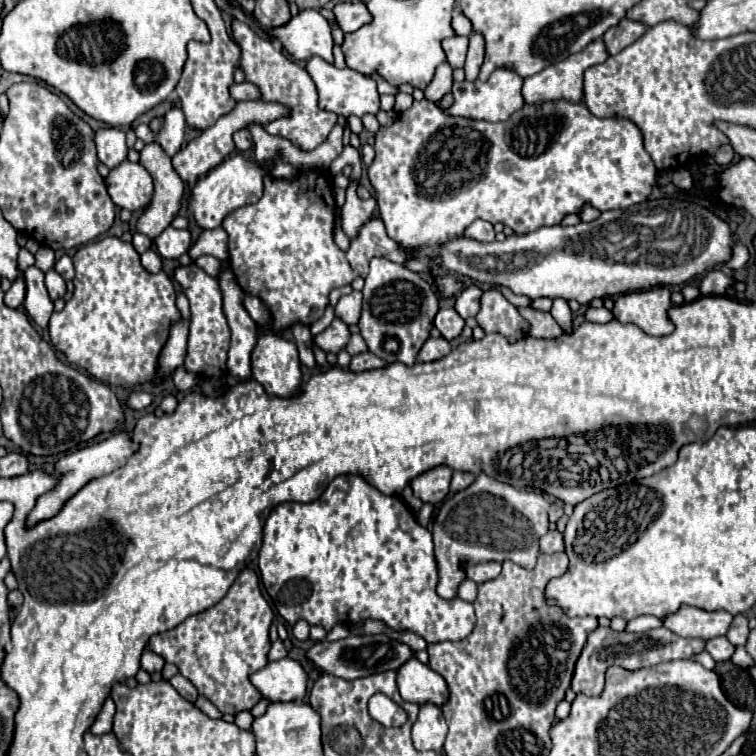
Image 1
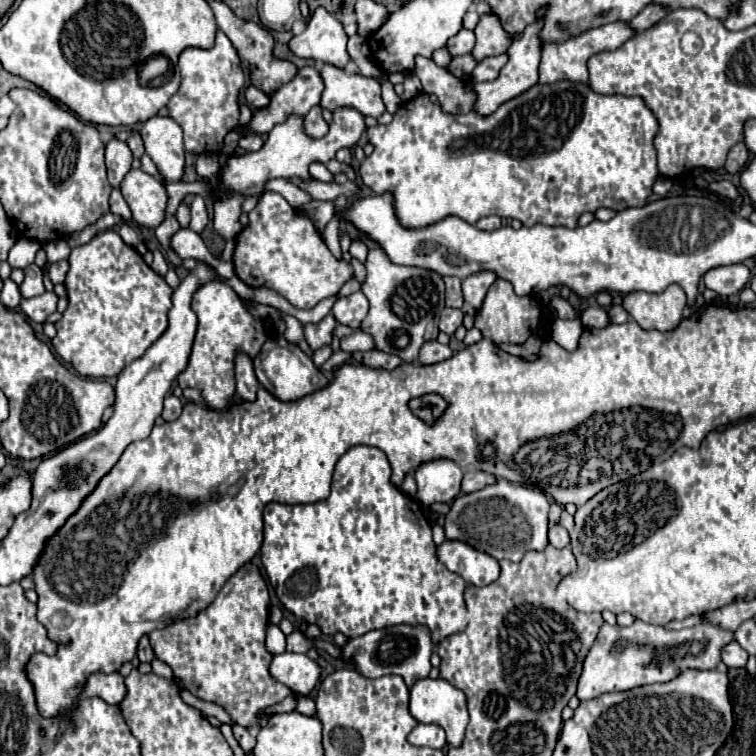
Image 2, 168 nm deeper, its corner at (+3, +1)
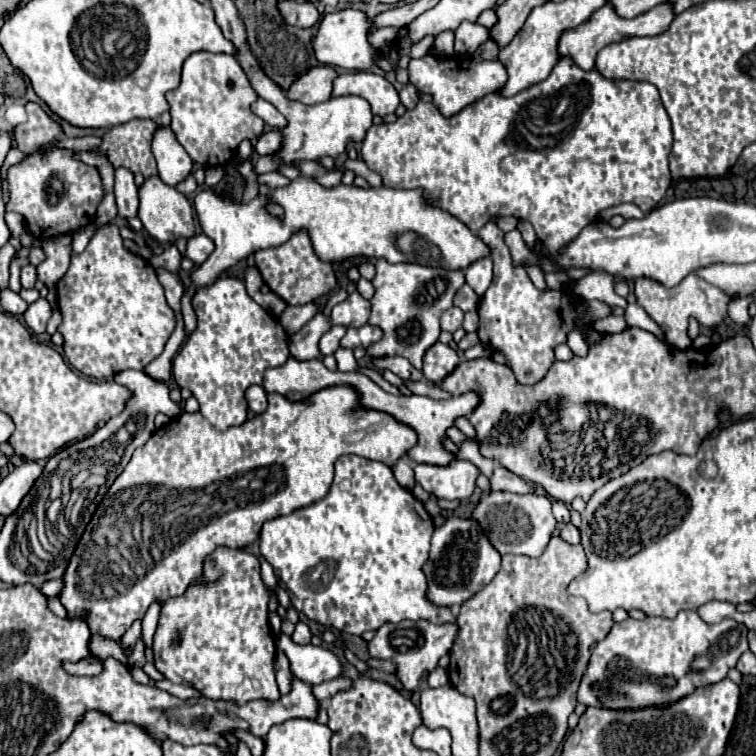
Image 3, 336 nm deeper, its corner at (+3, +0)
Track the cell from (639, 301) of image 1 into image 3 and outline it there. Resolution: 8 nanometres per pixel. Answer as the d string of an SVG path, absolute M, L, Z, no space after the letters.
M691 272L689 276L685 276L673 288L663 286L661 282L657 282L653 278L637 278L635 280L635 294L637 294L637 302L663 328L663 332L667 334L667 340L673 342L681 350L685 350L685 348L691 346L691 340L687 336L689 318L697 318L697 322L701 326L709 328L709 330L717 328L725 320L725 316L727 316L727 304L731 300L729 294L725 294L723 290L717 290L717 286L705 282L695 272Z

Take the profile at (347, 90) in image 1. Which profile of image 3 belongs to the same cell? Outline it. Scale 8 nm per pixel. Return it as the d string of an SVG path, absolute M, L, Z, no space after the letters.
M345 72L333 82L333 96L347 96L347 94L357 94L365 98L373 114L385 116L393 114L397 106L401 104L397 88L379 74L373 72Z

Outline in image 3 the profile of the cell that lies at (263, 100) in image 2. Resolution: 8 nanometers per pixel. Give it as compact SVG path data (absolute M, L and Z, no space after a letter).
M259 98L257 102L253 102L251 110L253 110L253 114L257 114L259 118L263 118L269 126L275 126L275 128L279 128L279 130L287 126L285 116L283 116L273 104L269 104L269 102L263 100L263 98Z

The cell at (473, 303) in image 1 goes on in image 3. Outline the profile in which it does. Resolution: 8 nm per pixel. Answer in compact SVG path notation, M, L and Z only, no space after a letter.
M481 258L481 260L473 262L465 270L465 278L467 278L467 284L479 296L483 296L485 290L489 288L489 284L491 284L491 278L493 278L493 262L491 262L491 258Z

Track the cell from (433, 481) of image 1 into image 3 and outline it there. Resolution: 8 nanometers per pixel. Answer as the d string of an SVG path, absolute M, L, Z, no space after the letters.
M453 460L449 466L417 464L415 480L425 492L445 500L465 500L473 494L479 468L469 460Z

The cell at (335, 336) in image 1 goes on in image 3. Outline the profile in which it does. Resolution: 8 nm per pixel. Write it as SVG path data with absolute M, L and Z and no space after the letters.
M317 312L311 322L307 322L297 334L289 338L289 350L291 356L297 360L313 360L319 358L319 338L331 328L331 322Z

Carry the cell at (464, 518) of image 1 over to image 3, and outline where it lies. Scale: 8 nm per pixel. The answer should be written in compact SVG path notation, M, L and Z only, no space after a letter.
M491 492L481 496L479 506L471 514L489 536L491 544L501 554L523 554L523 556L541 556L557 522L551 514L551 502L543 494L511 494L511 492Z

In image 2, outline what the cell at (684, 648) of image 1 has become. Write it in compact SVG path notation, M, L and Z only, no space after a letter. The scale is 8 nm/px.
M637 621L629 627L603 623L593 647L583 661L583 673L577 685L581 701L595 699L607 691L627 691L647 683L663 683L675 679L683 669L715 669L725 643L733 641L731 631L723 631L711 623L701 623L691 629L667 631L659 625Z

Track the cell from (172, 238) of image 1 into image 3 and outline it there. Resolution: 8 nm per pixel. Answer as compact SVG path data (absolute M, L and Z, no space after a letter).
M199 234L199 236L193 236L187 240L185 256L191 258L195 262L195 266L201 266L201 262L205 262L205 258L209 258L211 252L213 252L213 240L207 238L205 234Z

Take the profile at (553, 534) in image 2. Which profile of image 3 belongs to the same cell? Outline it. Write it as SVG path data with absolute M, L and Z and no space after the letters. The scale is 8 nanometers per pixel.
M565 524L563 530L561 530L561 538L569 544L579 544L581 542L581 536L579 536L579 528L575 528L573 524Z

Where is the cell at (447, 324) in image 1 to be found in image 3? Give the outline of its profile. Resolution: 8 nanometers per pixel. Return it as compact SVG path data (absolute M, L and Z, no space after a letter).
M453 306L453 308L443 312L443 316L441 316L441 330L447 330L447 332L453 334L457 328L461 328L461 324L463 324L463 310L461 308Z

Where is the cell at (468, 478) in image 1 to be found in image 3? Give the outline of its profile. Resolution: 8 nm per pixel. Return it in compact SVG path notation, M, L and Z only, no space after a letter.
M495 466L495 472L491 476L491 486L493 492L507 490L513 494L537 494L537 484L525 482L525 478L505 470L505 466Z

